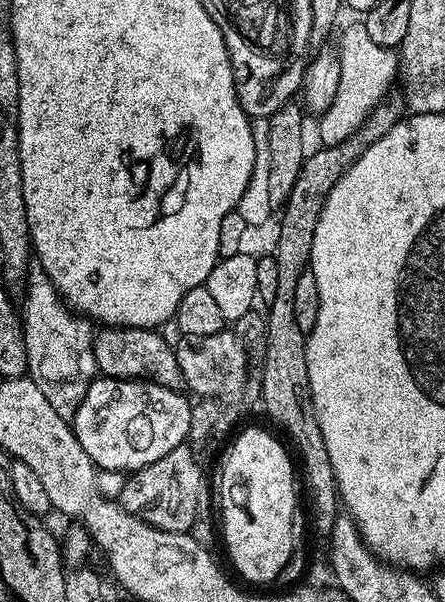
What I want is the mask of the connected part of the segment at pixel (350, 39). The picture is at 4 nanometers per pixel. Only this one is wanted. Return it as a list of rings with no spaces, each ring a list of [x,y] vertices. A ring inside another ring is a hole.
[[[363,25],[352,26],[340,38],[338,45],[340,56],[340,79],[338,80],[338,92],[334,100],[328,106],[328,110],[319,115],[321,143],[335,144],[344,142],[353,129],[365,122],[374,107],[385,97],[386,91],[382,84],[387,80],[386,72],[390,71],[391,53],[386,52],[385,47],[379,46],[370,40]]]

